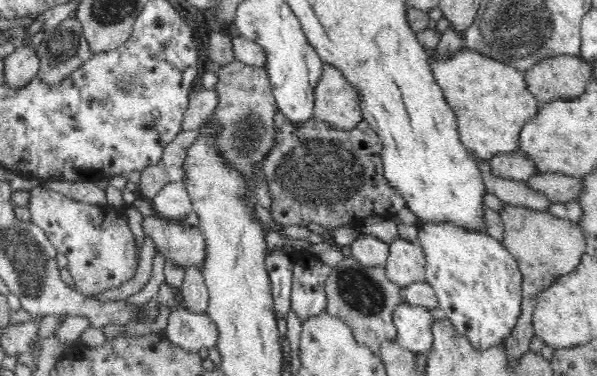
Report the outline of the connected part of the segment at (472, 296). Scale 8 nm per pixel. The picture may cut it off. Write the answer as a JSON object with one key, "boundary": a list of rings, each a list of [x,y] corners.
{"boundary":[[[419,219],[415,225],[418,242],[423,250],[423,255],[425,256],[425,281],[433,288],[433,291],[437,295],[439,307],[444,310],[446,316],[448,316],[448,318],[454,323],[456,330],[460,334],[467,336],[472,343],[476,345],[476,347],[483,349],[488,348],[489,345],[493,345],[494,343],[502,343],[503,338],[508,336],[510,329],[516,322],[521,299],[521,274],[518,270],[514,257],[511,255],[511,252],[503,245],[503,242],[500,241],[500,239],[496,239],[495,236],[488,234],[483,228],[480,227],[466,227],[464,225],[456,224],[455,221],[449,221],[448,219]]]}

